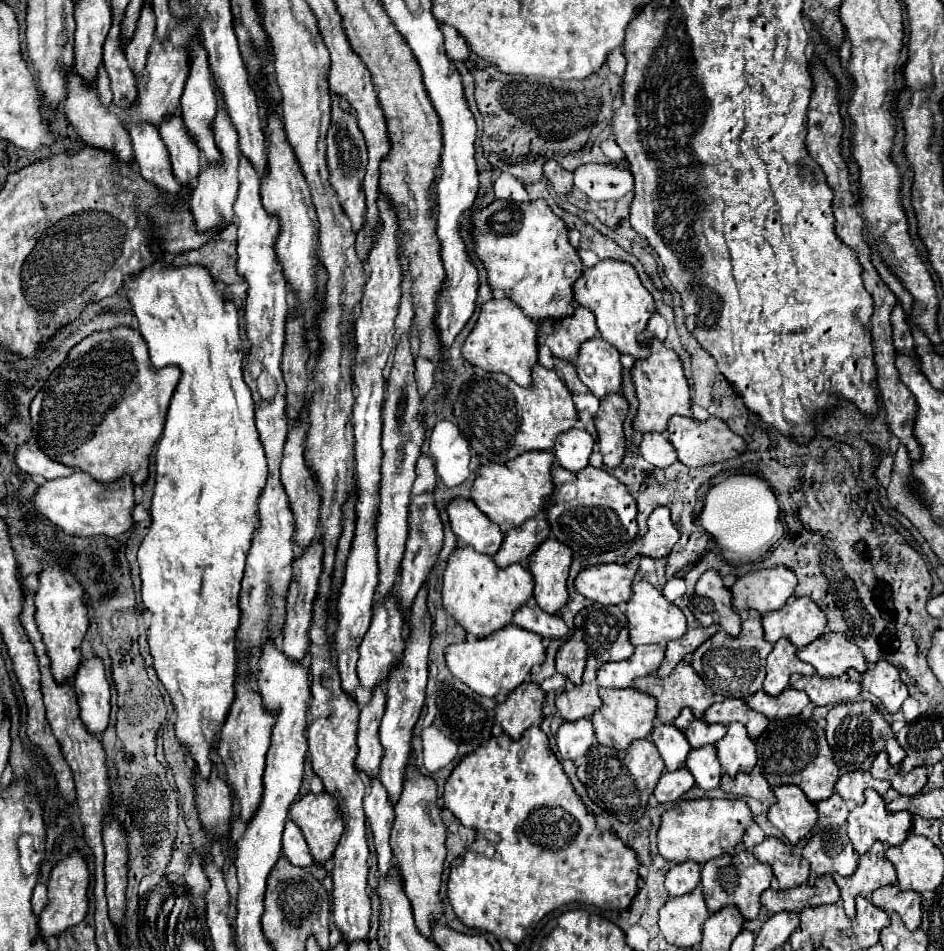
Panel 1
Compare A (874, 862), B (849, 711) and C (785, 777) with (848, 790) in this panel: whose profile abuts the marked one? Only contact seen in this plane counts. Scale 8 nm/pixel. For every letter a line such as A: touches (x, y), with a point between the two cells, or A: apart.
A: apart
B: touches (853, 771)
C: touches (835, 783)

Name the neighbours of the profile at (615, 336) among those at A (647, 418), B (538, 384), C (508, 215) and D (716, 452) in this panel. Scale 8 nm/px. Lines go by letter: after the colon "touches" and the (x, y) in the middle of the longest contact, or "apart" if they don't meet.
A: touches (645, 357)
B: apart
C: touches (574, 283)
D: apart

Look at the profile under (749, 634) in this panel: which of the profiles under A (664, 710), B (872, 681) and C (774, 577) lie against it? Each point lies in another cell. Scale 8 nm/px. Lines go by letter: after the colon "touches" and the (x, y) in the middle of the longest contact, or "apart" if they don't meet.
A: touches (702, 679)
B: apart
C: touches (753, 609)

